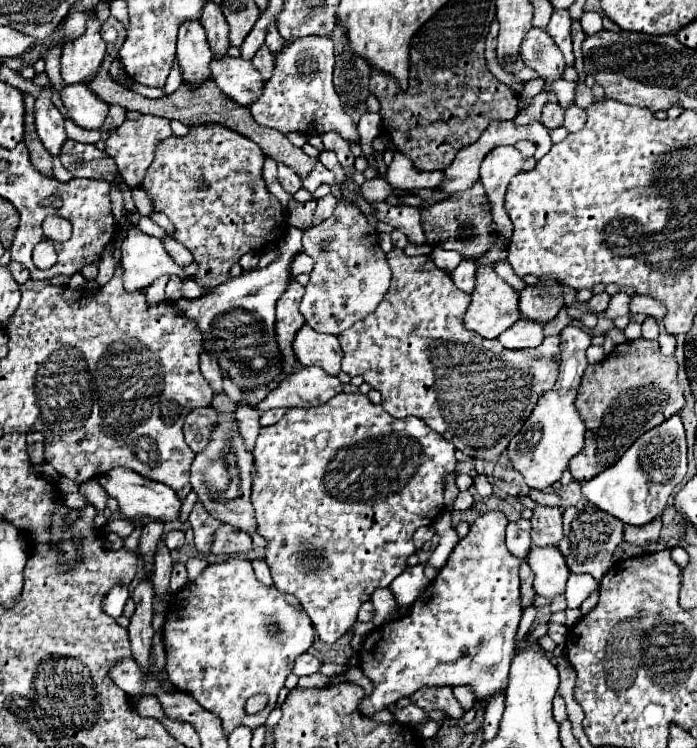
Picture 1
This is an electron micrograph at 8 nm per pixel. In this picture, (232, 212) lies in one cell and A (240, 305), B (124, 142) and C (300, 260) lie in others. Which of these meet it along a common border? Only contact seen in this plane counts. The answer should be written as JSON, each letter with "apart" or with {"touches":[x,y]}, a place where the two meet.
{"A":{"touches":[218,284]},"B":{"touches":[153,157]},"C":"apart"}

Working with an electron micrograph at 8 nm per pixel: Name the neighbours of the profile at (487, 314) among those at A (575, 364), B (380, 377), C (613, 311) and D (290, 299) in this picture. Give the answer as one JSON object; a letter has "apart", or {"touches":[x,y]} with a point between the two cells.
{"A":"apart","B":{"touches":[470,329]},"C":"apart","D":"apart"}

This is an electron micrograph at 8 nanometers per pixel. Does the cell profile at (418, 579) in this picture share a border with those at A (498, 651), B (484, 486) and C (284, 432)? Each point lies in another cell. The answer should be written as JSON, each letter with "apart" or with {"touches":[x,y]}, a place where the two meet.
{"A":{"touches":[420,593]},"B":"apart","C":{"touches":[396,576]}}

